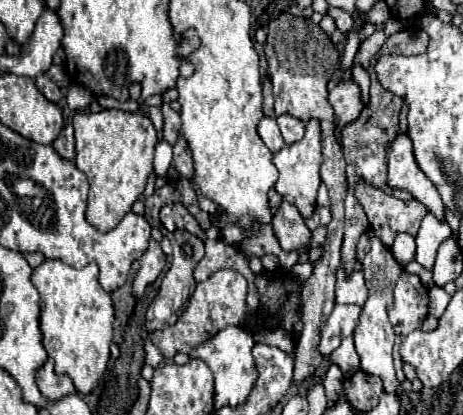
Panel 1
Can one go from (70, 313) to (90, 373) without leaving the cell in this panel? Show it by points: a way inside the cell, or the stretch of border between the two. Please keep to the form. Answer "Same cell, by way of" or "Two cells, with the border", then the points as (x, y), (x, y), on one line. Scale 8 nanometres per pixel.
Same cell, by way of (92, 372)

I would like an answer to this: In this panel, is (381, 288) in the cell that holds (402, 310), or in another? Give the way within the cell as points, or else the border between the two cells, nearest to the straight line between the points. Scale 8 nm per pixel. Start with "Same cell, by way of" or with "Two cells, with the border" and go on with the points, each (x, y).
Two cells, with the border (400, 383), (396, 377), (392, 357), (396, 336), (388, 317), (388, 307), (392, 307), (394, 289), (397, 280), (399, 280), (404, 270)

